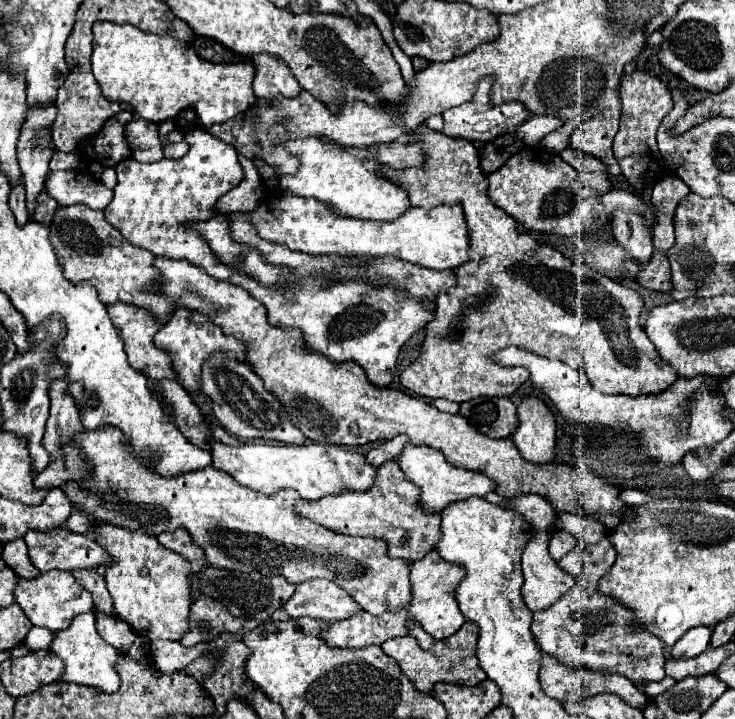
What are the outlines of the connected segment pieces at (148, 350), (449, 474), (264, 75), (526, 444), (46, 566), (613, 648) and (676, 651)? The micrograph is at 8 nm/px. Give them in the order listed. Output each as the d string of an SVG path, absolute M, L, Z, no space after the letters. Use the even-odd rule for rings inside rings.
M113 304L113 306L107 306L107 310L109 310L109 316L111 316L121 340L125 342L125 352L127 352L129 364L133 368L137 368L139 372L143 372L145 376L151 376L153 380L175 378L175 374L171 370L169 354L155 348L155 344L153 344L153 336L163 328L163 324L157 324L157 320L153 320L143 308L137 308L131 304Z
M405 444L401 454L397 456L397 464L401 466L405 478L413 482L419 490L419 508L427 514L439 514L443 508L451 506L453 502L471 498L471 496L485 496L487 492L493 490L493 482L477 472L455 468L445 460L445 456L439 450L433 450L429 446L415 446L415 444Z
M261 54L261 56L253 56L253 62L257 66L253 80L253 90L257 98L275 102L279 96L297 98L303 92L291 70L285 68L285 64L281 64L277 58Z
M527 398L517 408L519 428L511 436L521 456L535 464L549 464L555 458L555 416L537 398Z
M59 528L57 532L27 532L23 538L29 546L29 558L33 566L41 572L47 570L79 570L79 568L107 568L113 564L113 556L103 550L91 536L69 532L67 528Z
M603 538L597 544L579 542L567 556L563 556L557 564L563 572L573 574L577 584L565 592L557 604L533 614L531 634L535 644L545 654L555 656L567 668L589 668L601 674L621 674L629 678L639 690L643 690L641 686L647 682L665 678L665 656L661 640L649 636L649 632L633 632L633 628L629 628L633 612L621 608L615 600L609 600L597 592L597 582L613 566L615 556L617 552L609 538Z
M705 626L693 628L693 630L685 632L685 636L681 636L681 640L677 640L671 656L673 658L693 658L709 646L709 640L711 640L711 628L705 628Z

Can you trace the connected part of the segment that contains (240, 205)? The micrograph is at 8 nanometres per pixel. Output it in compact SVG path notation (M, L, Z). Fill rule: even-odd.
M237 152L237 158L243 166L245 178L241 180L241 184L233 190L229 190L225 196L221 196L215 204L215 212L219 214L231 214L231 212L249 212L259 204L259 194L261 194L261 176L255 168L255 164L243 156L241 152Z

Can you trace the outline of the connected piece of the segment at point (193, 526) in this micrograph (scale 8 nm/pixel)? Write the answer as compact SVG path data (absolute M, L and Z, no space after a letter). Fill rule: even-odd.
M113 426L83 430L75 434L69 444L83 452L83 458L89 464L89 472L83 480L65 482L61 490L75 510L85 512L99 522L129 530L143 530L151 536L175 528L185 528L191 534L193 544L203 548L211 566L239 572L259 572L263 576L283 576L291 584L299 584L309 578L325 578L343 588L359 606L375 616L397 608L397 604L409 602L409 566L405 560L389 558L385 542L381 540L337 534L303 516L297 516L293 504L301 500L301 496L293 490L279 490L267 496L241 486L229 474L213 466L203 468L201 472L191 472L189 476L179 476L177 480L161 480L161 476L153 476L153 472L149 472L141 460L133 460L133 454L123 444L123 432Z

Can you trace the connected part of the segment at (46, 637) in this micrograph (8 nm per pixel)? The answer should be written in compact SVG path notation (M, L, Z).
M33 626L31 630L29 630L29 634L25 636L25 646L27 646L27 650L49 650L51 648L51 644L53 644L53 640L55 640L55 632L51 632L51 630L47 630L47 628L39 628L39 626Z

